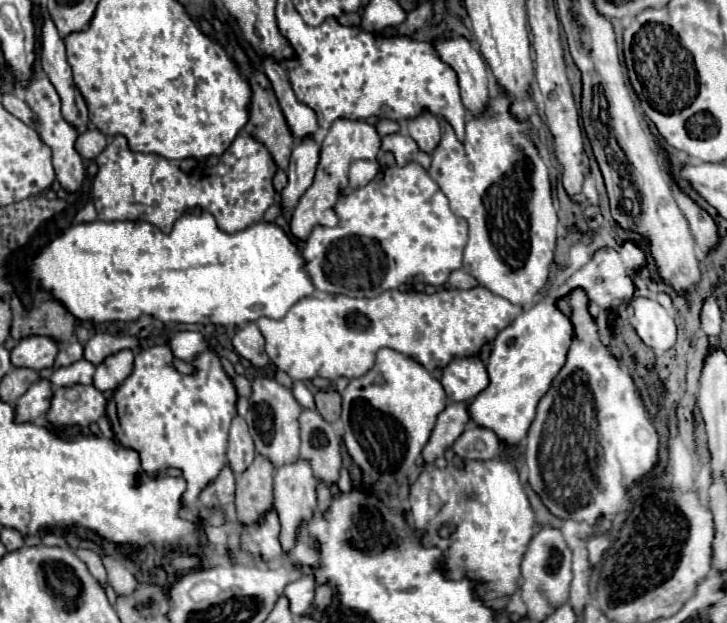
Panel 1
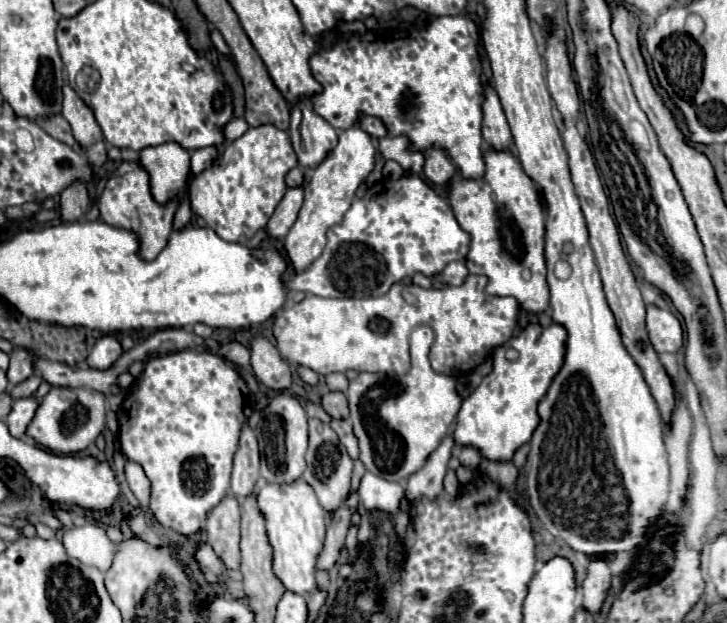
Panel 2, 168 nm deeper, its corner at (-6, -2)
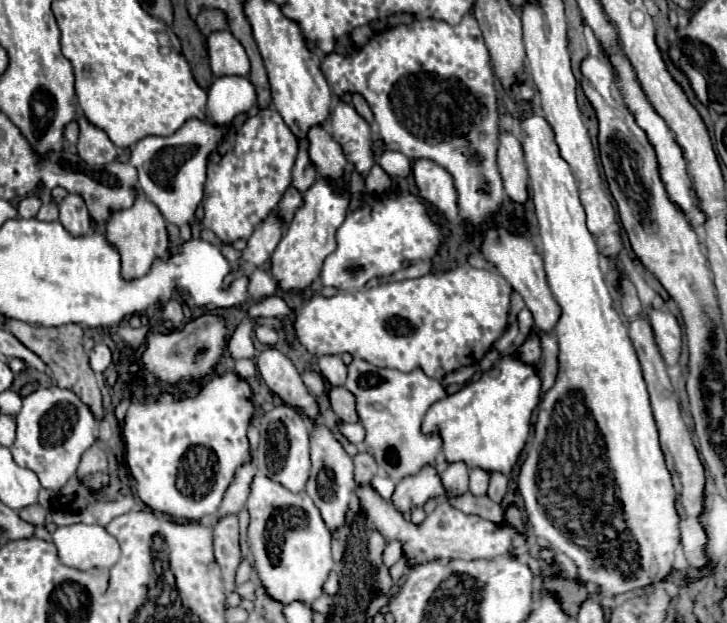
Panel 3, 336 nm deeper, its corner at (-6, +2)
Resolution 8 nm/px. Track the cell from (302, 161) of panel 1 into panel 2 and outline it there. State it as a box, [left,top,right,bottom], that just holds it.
[267,177,307,239]

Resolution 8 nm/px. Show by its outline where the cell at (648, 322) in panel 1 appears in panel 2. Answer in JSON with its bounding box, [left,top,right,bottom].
[647,305,683,353]

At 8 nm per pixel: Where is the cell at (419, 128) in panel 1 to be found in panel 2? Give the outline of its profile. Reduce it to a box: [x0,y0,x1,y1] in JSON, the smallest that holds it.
[425,147,455,185]

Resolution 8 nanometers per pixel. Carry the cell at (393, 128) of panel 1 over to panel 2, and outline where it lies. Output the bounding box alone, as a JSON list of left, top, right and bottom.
[361,117,387,139]

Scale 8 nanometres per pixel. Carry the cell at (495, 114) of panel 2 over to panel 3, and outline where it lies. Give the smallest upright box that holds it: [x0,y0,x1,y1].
[497,133,529,205]

